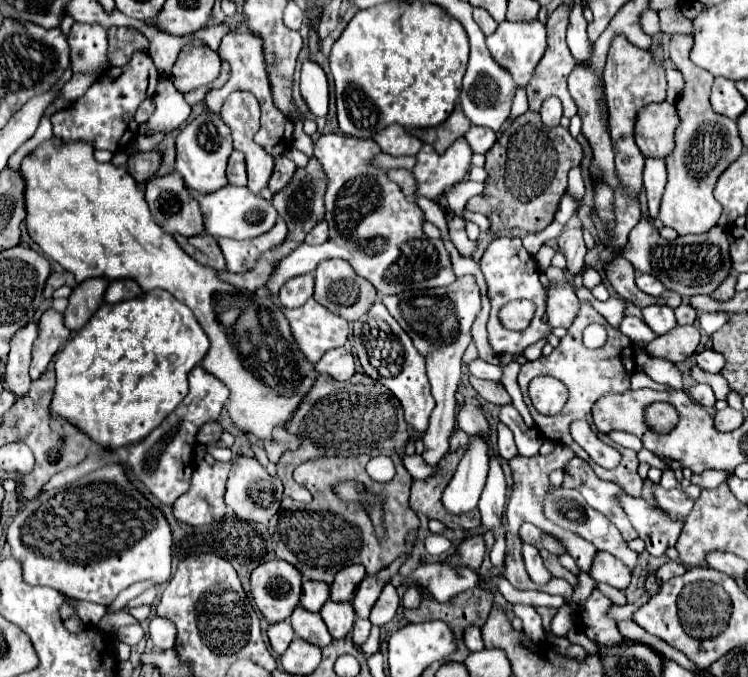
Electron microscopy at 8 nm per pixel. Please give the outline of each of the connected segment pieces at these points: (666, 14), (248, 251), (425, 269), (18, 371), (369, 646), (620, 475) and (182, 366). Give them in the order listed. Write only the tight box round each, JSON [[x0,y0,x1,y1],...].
[[659,8,691,34],[219,218,287,272],[265,134,455,302],[5,324,37,398],[361,626,379,654],[593,430,643,498],[51,290,209,448]]

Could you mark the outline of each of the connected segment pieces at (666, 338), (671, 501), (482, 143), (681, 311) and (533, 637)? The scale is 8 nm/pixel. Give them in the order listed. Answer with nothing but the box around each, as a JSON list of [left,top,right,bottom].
[[647,326,699,364],[653,484,693,518],[465,126,497,154],[675,302,697,324],[513,604,545,642]]

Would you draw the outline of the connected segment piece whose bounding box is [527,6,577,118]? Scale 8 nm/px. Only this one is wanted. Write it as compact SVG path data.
M559 6L555 12L549 14L547 24L545 24L547 26L547 50L545 50L543 58L539 60L539 66L535 68L535 72L527 84L527 96L529 96L529 110L539 110L547 96L557 96L557 98L561 98L563 115L567 118L573 118L577 114L577 106L567 90L567 76L575 68L575 58L565 44L567 16L569 16L569 6Z

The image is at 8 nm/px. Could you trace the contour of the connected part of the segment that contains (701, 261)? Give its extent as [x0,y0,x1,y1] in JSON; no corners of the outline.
[621,218,731,298]

